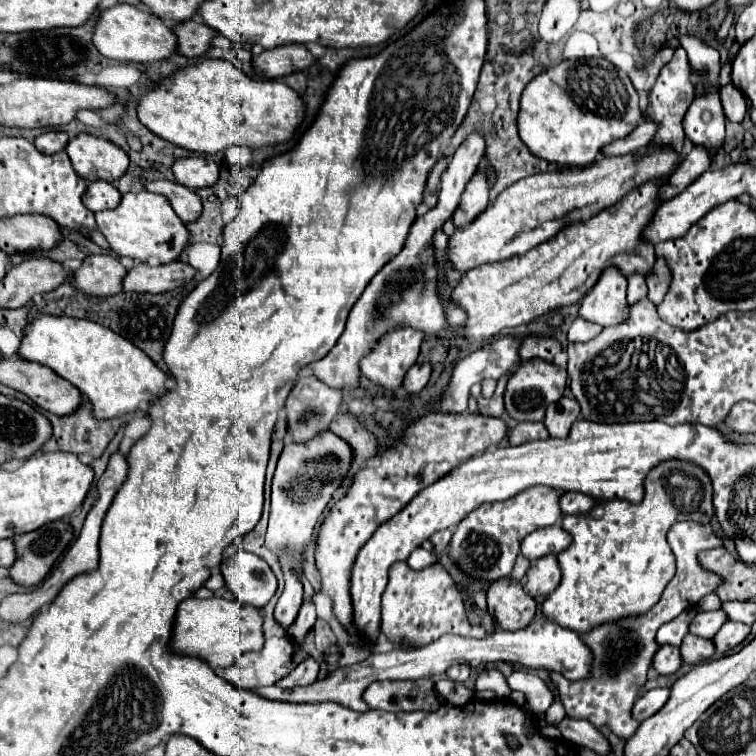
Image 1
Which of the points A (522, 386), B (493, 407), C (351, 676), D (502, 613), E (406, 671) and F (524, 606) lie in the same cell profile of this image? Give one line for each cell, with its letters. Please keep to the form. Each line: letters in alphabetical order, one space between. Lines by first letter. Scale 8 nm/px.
A
B
C E
D F

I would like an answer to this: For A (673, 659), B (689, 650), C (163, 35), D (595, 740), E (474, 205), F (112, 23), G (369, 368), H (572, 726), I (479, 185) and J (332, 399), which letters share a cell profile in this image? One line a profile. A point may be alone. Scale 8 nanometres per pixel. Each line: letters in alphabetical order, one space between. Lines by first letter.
A
B
C F
D H
E I
G
J

